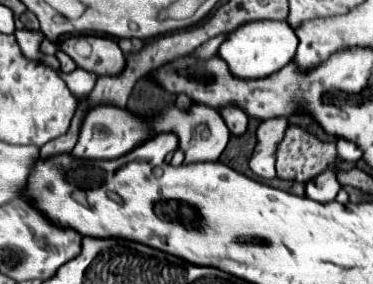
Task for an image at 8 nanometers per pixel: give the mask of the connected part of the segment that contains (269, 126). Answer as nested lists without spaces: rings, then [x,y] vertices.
[[[268,119],[262,121],[256,129],[256,147],[250,157],[250,169],[264,179],[276,177],[274,161],[276,161],[276,149],[284,137],[284,131],[288,127],[286,119]]]

